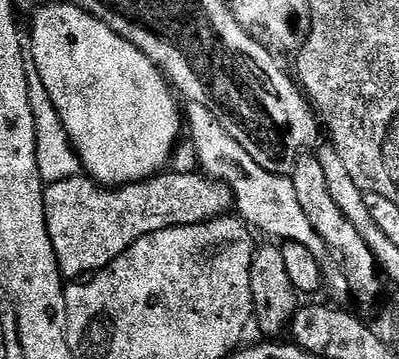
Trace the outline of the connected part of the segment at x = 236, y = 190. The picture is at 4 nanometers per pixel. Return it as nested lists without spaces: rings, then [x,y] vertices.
[[[199,108],[190,116],[188,113],[187,132],[191,134],[191,142],[202,166],[200,169],[207,176],[219,179],[230,188],[236,211],[244,222],[252,229],[259,228],[269,236],[305,244],[315,254],[320,253],[320,249],[323,248],[322,239],[299,204],[290,177],[282,173],[269,172],[251,159],[239,146],[239,142],[231,138],[210,109],[208,111]]]

